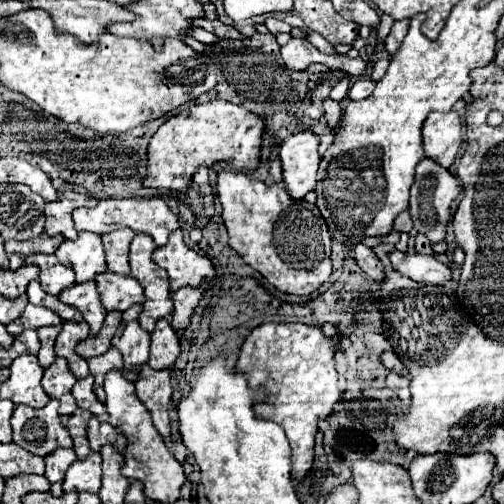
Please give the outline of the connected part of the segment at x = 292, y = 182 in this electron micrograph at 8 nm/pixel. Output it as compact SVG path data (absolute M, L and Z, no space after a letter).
M307 131L295 133L281 143L283 181L293 199L303 199L307 191L315 189L319 169L319 139Z

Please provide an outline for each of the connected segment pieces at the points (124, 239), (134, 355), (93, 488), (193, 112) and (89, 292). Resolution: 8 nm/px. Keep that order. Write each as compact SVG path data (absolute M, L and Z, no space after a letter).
M115 229L103 235L103 245L107 253L107 269L113 273L129 273L129 245L133 241L133 229Z
M133 305L123 313L123 323L119 327L119 335L113 337L113 345L123 355L123 375L129 381L135 381L139 375L139 367L149 359L149 333L141 329L137 315L141 313L141 305Z
M91 451L87 459L83 461L75 461L67 473L65 473L65 481L63 481L63 491L89 491L89 493L97 493L101 487L101 455L97 451Z
M211 101L203 105L191 105L187 111L179 111L169 117L153 135L147 157L145 187L187 191L191 177L199 165L213 165L227 161L235 171L253 171L259 165L259 151L263 141L265 121L263 117L245 111L229 101Z
M95 281L75 283L69 289L63 289L59 297L63 303L77 307L83 313L83 319L91 325L91 333L97 335L107 313L105 313L105 309L101 309L101 297L97 297Z

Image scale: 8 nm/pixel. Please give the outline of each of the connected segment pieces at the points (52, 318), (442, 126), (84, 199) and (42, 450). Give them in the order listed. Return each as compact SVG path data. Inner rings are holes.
M29 303L25 307L25 313L21 317L17 317L17 321L11 321L7 325L7 329L11 335L17 335L23 329L39 329L45 325L61 325L61 317L57 317L57 313L53 313L51 309L35 307Z
M455 111L429 113L423 123L425 155L443 167L451 167L461 145L461 119Z
M67 191L63 193L63 197L59 197L53 203L45 205L45 233L47 235L63 235L65 239L73 239L77 237L77 231L73 227L73 219L71 213L77 207L95 207L97 199L89 197L89 195L81 195L75 191Z
M51 399L41 409L17 405L11 417L11 427L13 441L41 457L45 457L57 447L73 447L69 431L61 425L59 419L57 399Z

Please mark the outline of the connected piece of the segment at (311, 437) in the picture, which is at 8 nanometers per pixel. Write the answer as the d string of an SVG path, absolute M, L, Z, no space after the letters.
M263 323L245 339L237 359L237 371L247 373L251 389L257 389L261 383L265 385L269 395L267 405L257 405L255 413L257 417L271 419L285 429L291 443L291 475L295 479L303 479L313 465L317 421L331 415L335 403L343 399L333 345L335 341L331 341L319 325Z

